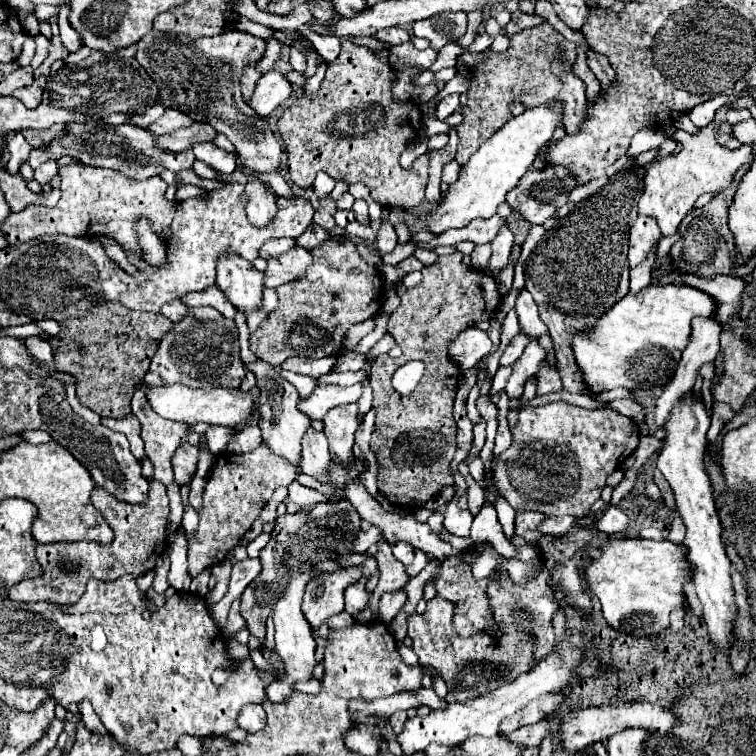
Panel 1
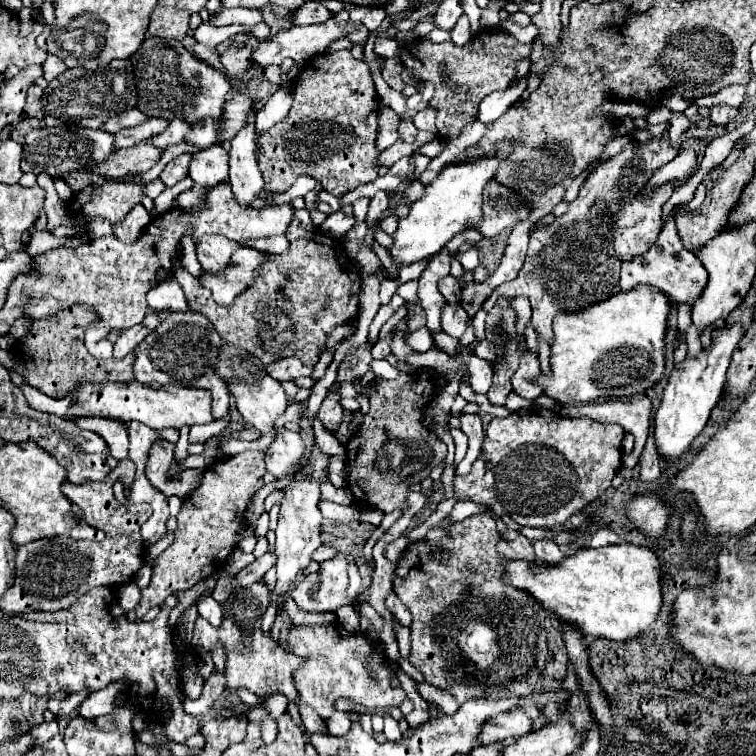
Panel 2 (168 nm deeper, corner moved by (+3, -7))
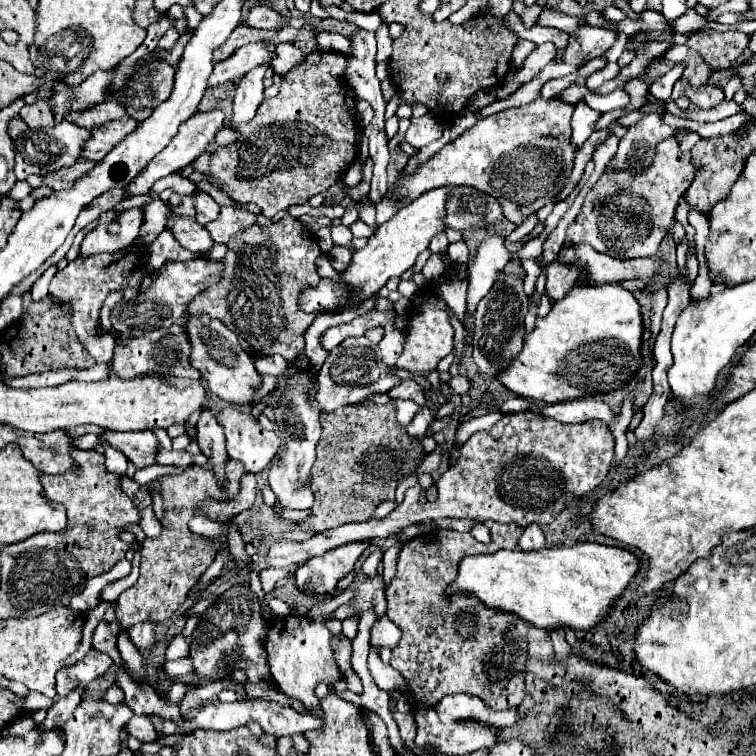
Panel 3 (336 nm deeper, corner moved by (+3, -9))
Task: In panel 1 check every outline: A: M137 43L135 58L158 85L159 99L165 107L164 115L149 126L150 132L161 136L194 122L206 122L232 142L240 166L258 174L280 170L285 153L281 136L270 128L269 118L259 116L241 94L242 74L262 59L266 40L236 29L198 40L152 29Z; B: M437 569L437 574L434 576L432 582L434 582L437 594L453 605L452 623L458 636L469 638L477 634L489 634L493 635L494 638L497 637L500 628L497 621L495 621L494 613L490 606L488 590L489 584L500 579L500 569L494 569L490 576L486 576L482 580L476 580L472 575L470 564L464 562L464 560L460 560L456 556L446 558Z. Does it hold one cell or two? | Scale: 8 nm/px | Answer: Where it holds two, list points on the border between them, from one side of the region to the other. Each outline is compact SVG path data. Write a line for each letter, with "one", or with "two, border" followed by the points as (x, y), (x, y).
A: two, border (165, 107), (173, 107), (183, 111), (194, 121)
B: one

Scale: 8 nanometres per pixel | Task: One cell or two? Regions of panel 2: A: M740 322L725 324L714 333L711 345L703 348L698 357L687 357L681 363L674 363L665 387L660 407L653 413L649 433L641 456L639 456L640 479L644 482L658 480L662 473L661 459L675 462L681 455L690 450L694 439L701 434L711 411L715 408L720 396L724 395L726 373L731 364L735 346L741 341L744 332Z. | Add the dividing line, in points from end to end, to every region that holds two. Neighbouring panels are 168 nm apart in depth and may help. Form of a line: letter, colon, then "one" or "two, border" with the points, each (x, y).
A: two, border (652, 420), (653, 438), (661, 458)

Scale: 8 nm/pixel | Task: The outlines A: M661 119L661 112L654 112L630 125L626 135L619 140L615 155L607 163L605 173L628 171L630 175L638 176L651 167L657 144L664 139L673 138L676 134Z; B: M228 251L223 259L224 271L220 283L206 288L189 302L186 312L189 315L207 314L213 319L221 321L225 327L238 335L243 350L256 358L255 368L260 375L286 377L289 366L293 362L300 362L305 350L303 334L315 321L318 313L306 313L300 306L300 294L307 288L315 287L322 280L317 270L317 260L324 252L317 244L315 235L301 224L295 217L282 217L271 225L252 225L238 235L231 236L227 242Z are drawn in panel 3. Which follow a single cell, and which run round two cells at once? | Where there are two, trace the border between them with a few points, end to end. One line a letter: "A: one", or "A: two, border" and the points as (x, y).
A: one
B: two, border (256, 358), (263, 355), (279, 354), (289, 364)

